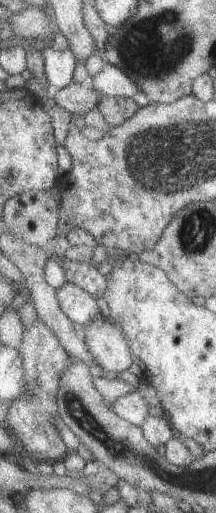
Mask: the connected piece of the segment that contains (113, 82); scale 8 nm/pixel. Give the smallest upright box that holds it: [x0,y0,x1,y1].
[91,63,141,98]

